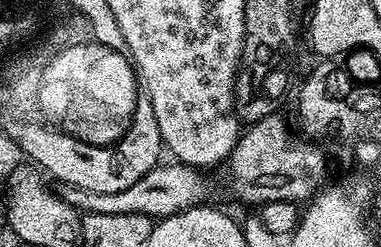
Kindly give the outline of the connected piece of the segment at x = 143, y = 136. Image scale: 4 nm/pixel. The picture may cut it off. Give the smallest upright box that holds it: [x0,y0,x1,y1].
[20,100,162,194]

